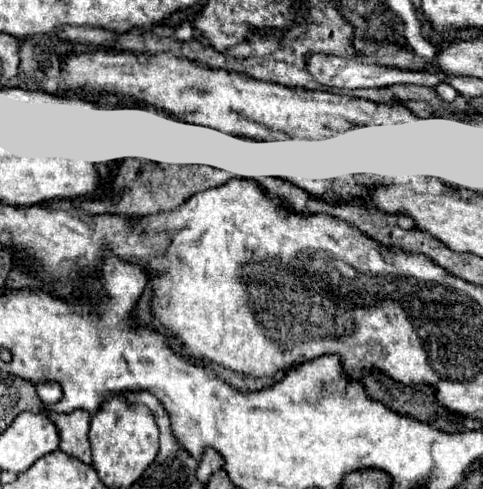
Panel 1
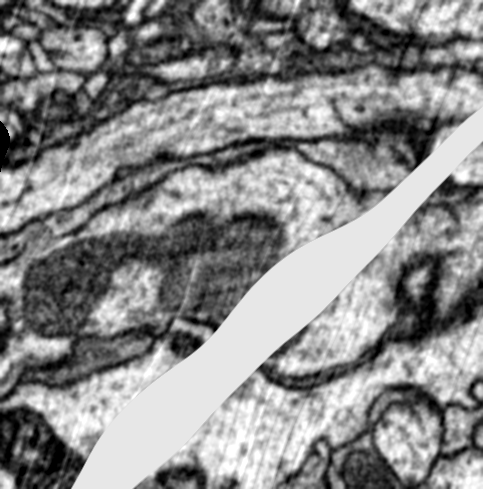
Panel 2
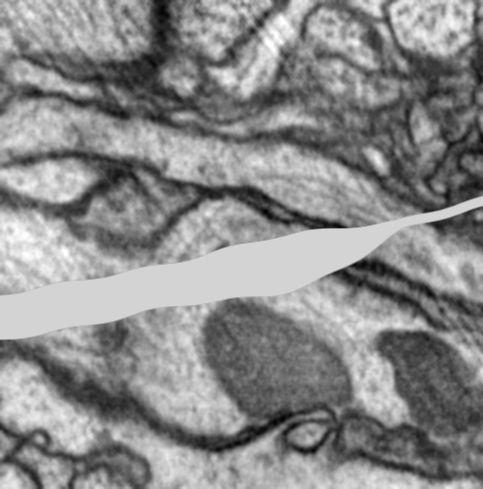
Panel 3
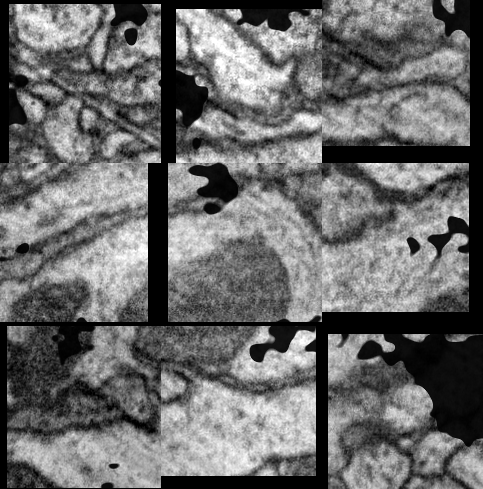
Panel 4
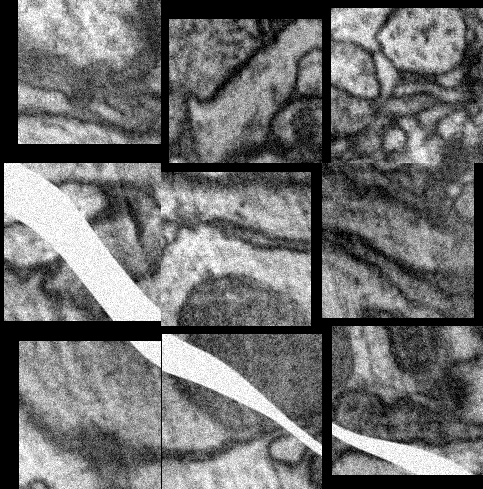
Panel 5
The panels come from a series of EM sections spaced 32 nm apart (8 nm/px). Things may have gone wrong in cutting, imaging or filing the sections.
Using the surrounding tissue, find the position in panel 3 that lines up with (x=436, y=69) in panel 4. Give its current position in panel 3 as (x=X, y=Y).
(x=26, y=78)

